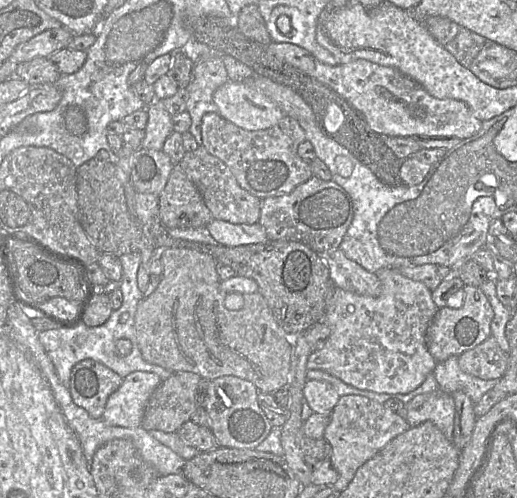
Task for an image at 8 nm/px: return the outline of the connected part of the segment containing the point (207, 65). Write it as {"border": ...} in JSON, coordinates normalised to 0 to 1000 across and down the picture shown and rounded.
{"border":[[[389,116],[375,127],[369,163],[360,179],[364,185],[360,223],[371,243],[366,267],[385,293],[391,293],[391,237],[400,227],[422,227],[412,189],[441,163],[445,161],[429,116]]]}

